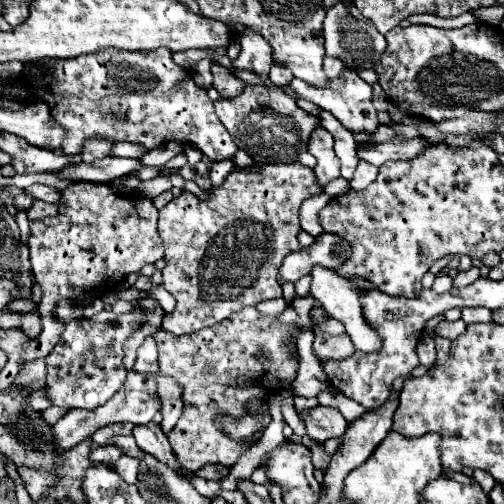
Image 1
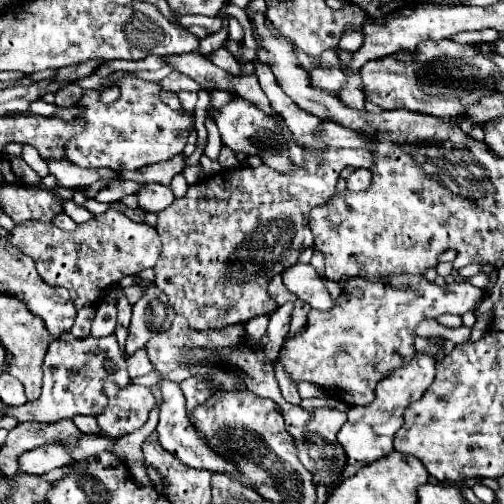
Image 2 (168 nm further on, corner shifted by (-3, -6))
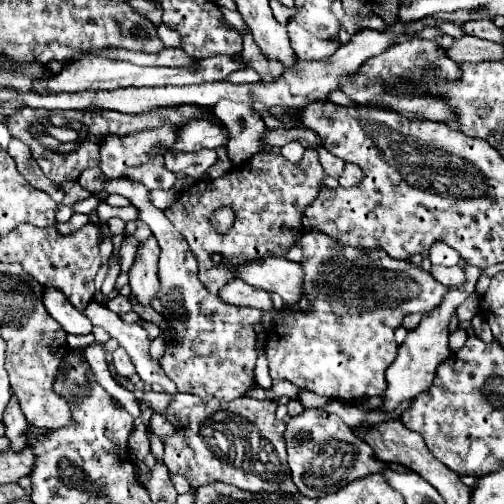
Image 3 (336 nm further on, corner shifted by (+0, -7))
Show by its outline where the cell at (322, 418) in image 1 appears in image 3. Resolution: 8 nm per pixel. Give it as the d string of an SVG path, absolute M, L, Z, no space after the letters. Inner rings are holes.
M306 409L298 417L290 417L284 431L284 439L288 447L288 465L292 471L292 481L304 497L318 499L328 493L336 493L354 479L366 477L370 473L382 473L386 469L397 473L412 472L400 464L384 463L376 459L368 443L358 439L338 415L326 413L324 409Z

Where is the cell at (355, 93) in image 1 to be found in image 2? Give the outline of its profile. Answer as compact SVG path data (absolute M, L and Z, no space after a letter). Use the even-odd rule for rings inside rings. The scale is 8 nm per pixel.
M313 60L311 76L313 76L313 86L319 86L321 90L327 90L331 94L339 94L339 88L345 80L345 74L339 70L339 66L327 68L319 60Z

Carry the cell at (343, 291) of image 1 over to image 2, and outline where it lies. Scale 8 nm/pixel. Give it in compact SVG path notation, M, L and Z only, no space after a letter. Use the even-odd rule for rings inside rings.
M295 262L287 270L283 270L283 284L289 292L293 292L299 300L305 300L315 310L331 310L333 298L323 286L319 274L311 264Z

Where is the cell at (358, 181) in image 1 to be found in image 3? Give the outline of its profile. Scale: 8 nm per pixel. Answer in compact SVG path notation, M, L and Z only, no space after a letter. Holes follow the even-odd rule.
M346 163L346 169L338 181L342 187L356 187L356 183L360 183L360 179L362 179L362 169L354 163Z

